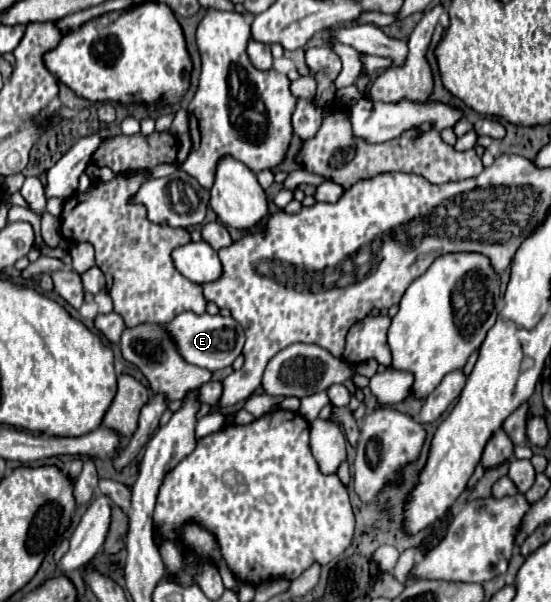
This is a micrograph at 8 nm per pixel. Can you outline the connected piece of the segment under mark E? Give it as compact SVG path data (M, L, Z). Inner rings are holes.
M182 312L170 324L166 324L166 328L174 336L184 360L200 368L208 368L210 372L230 366L242 354L244 330L234 318L224 318L220 314L218 316L210 316L210 314L196 316L192 312Z

